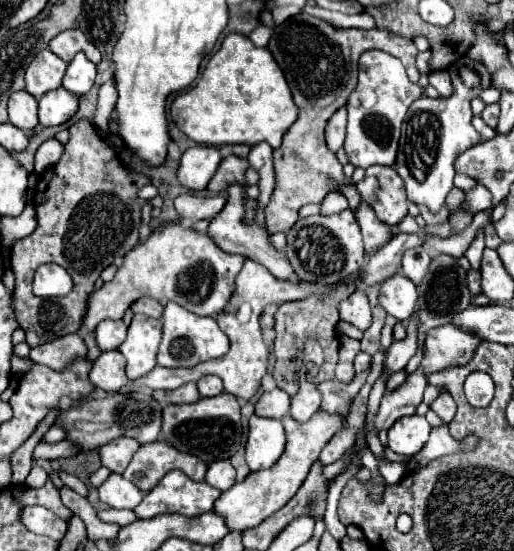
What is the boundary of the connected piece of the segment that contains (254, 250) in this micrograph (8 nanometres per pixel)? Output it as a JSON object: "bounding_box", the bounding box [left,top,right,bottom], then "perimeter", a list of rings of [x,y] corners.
{"bounding_box":[207,182,293,280],"perimeter":[[[233,182],[227,190],[229,190],[229,200],[227,200],[225,208],[209,222],[207,236],[213,238],[213,242],[215,242],[221,250],[225,250],[225,252],[229,252],[229,254],[241,254],[241,256],[247,256],[247,258],[251,258],[251,260],[263,264],[263,266],[267,266],[267,268],[273,272],[273,276],[277,276],[277,278],[283,278],[283,280],[291,278],[291,276],[293,276],[293,268],[291,268],[289,260],[285,258],[285,254],[279,254],[277,250],[273,250],[273,246],[269,244],[269,234],[267,234],[267,230],[263,230],[263,228],[257,226],[255,222],[251,222],[251,224],[243,222],[243,192],[241,192],[241,186],[239,186],[237,182]]]}

